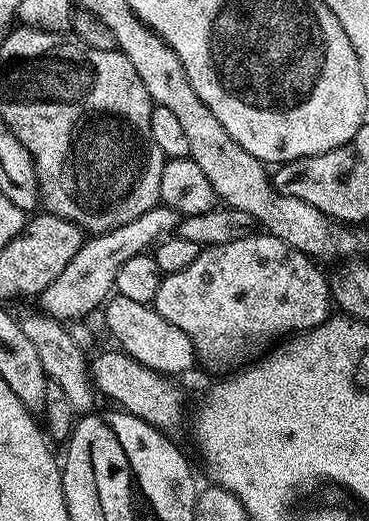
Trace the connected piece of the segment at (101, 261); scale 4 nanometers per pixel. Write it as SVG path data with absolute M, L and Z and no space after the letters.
M159 203L151 207L151 211L143 211L139 219L123 223L123 227L115 227L106 233L90 236L82 244L75 259L71 259L63 275L59 275L59 279L55 279L51 287L39 294L40 308L62 323L84 319L89 312L102 308L114 292L119 267L123 267L127 259L135 259L135 255L152 250L166 237L176 234L181 219L180 213Z

